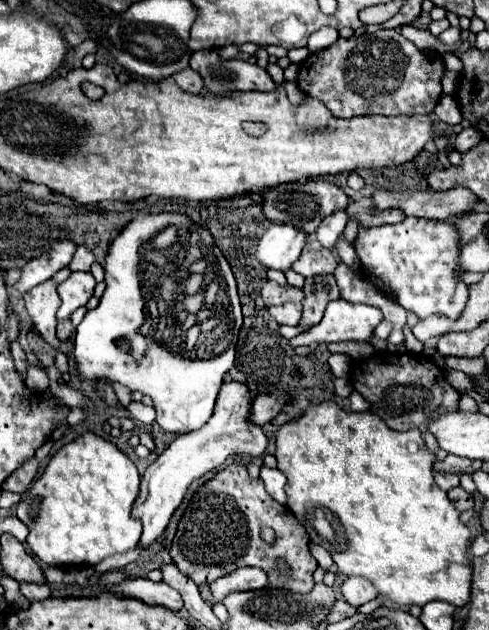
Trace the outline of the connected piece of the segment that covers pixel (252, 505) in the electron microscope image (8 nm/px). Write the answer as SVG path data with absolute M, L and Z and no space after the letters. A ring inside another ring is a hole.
M233 462L231 466L223 468L221 472L215 474L215 478L211 478L207 484L203 484L191 498L187 510L183 512L183 518L179 522L177 534L173 538L173 546L171 546L171 558L175 562L175 566L189 576L195 584L211 584L213 580L227 576L231 572L235 572L241 566L257 566L261 570L267 572L269 576L269 586L273 588L283 588L283 590L291 590L291 592L301 592L307 594L313 588L313 572L317 568L317 560L311 556L309 552L309 536L305 526L295 518L293 512L289 512L285 506L281 506L279 502L275 502L267 490L261 478L251 478L245 464L237 464ZM261 528L273 528L275 530L275 542L267 544L263 542L263 538L259 536ZM275 558L285 558L285 562L291 566L291 576L279 576L275 570Z

